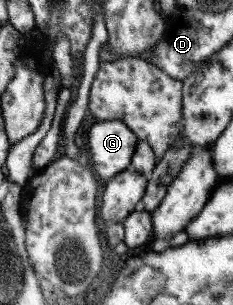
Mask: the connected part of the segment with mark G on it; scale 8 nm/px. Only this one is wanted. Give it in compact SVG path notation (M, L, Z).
M99 120L93 123L87 134L87 146L89 146L87 156L91 170L95 170L97 178L108 180L118 172L130 169L130 160L137 140L129 127L120 120Z

